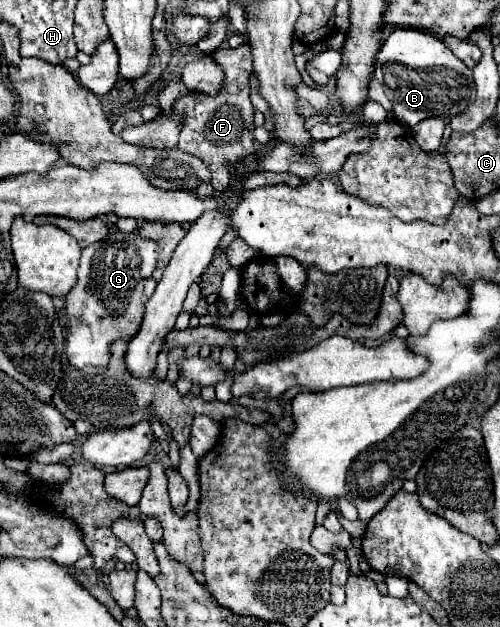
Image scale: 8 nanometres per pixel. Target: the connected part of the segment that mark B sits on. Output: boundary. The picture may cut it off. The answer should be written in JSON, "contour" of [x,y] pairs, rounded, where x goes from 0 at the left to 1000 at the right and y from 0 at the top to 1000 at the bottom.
{"contour":[[[796,45],[780,51],[776,64],[768,67],[768,83],[752,86],[748,121],[784,144],[772,147],[772,153],[788,166],[788,185],[820,204],[864,185],[896,191],[928,179],[952,156],[944,112],[920,93],[912,93],[876,57],[836,48]]]}

